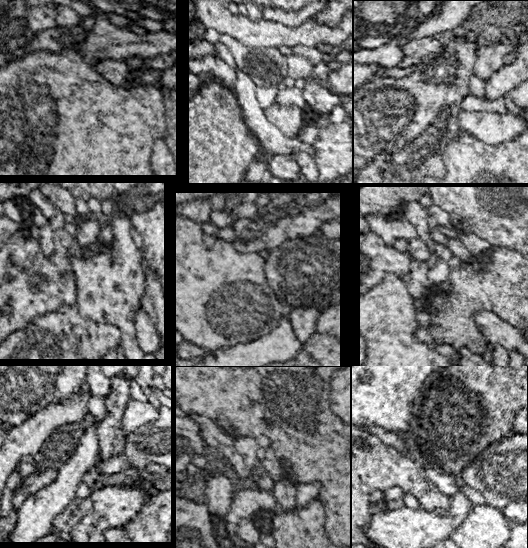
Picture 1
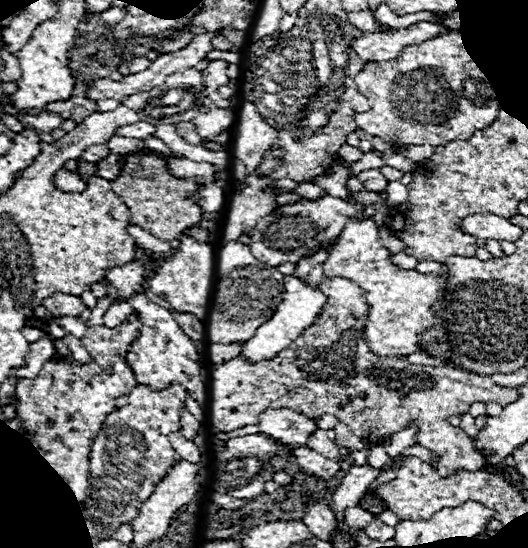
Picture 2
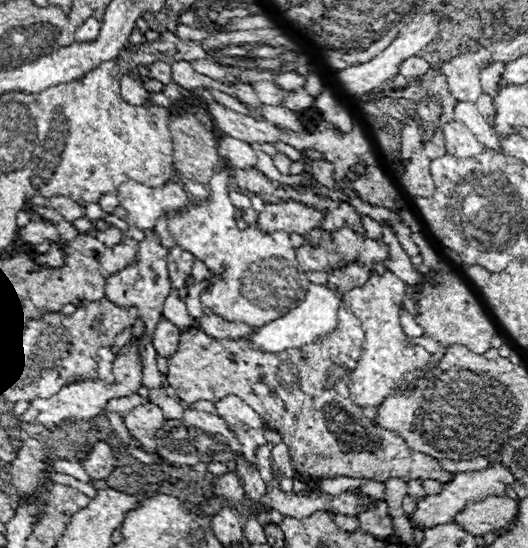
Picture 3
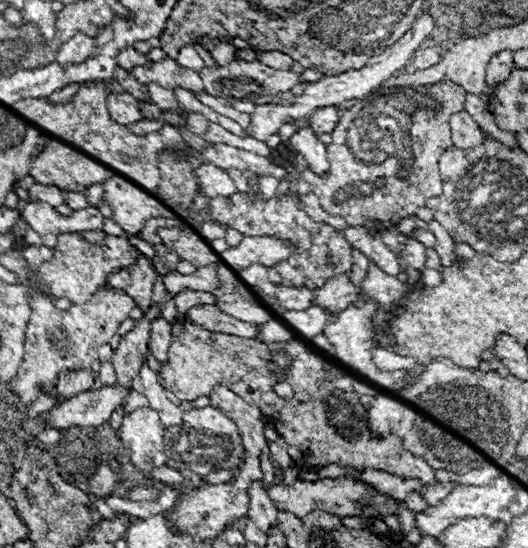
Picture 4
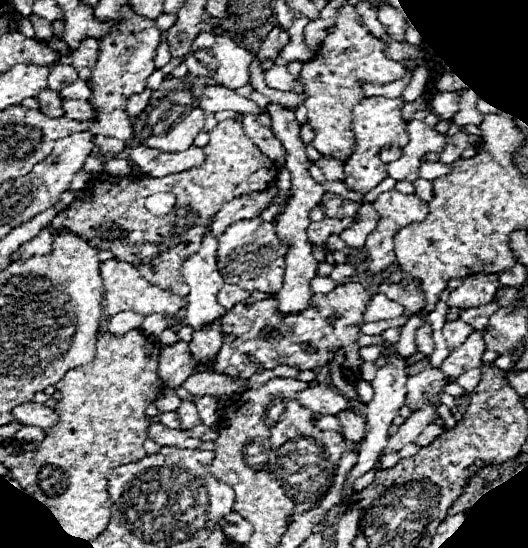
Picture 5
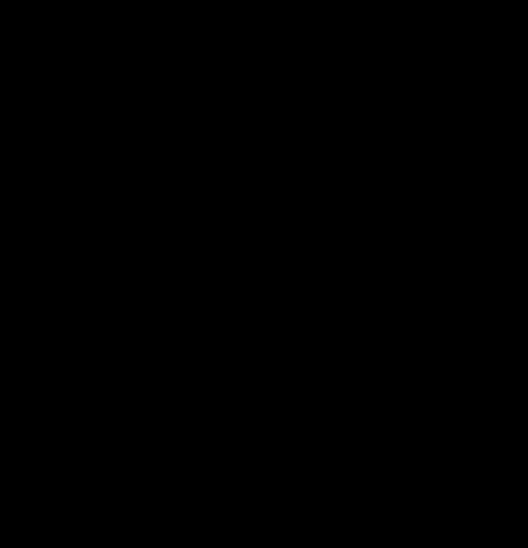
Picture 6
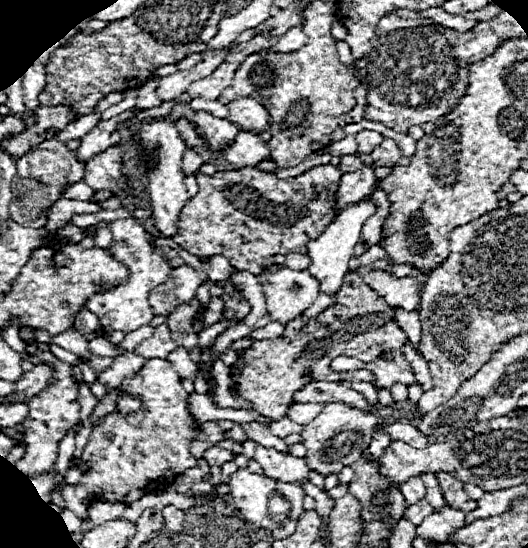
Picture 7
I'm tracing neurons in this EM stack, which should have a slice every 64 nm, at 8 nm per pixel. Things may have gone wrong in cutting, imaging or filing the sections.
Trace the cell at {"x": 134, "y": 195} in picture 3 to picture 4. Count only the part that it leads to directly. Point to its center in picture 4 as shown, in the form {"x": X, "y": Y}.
{"x": 132, "y": 208}

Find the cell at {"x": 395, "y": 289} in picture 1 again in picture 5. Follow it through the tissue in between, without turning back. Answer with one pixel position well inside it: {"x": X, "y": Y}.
{"x": 124, "y": 289}

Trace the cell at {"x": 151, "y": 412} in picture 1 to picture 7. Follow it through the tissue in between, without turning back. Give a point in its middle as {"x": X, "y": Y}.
{"x": 274, "y": 506}

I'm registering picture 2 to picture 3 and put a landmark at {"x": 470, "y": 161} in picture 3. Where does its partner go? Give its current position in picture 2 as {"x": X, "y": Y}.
{"x": 391, "y": 62}

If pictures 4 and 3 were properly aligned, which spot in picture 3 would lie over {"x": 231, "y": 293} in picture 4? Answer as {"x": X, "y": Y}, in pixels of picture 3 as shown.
{"x": 244, "y": 292}

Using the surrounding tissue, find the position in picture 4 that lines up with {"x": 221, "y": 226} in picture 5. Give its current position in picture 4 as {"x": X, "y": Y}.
{"x": 258, "y": 327}

